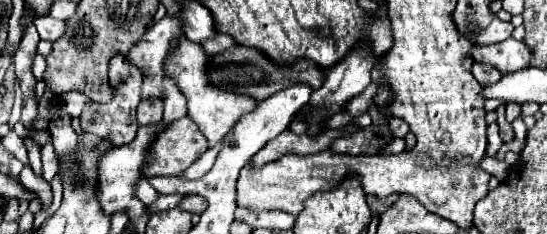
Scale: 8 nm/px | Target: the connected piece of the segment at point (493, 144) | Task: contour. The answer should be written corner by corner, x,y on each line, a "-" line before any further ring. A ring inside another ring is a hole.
488,124
488,148
486,148
486,156
496,156
496,152
500,150
504,142
498,136
498,124

